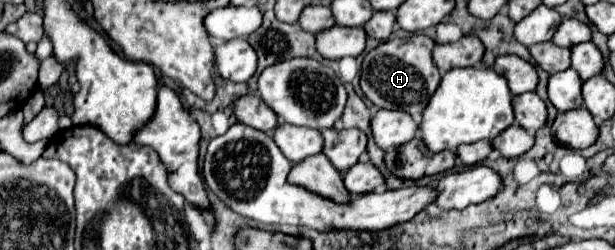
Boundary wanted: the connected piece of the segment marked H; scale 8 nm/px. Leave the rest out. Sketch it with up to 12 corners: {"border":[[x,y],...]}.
{"border":[[426,34],[392,38],[362,62],[378,108],[418,122],[442,76]]}

